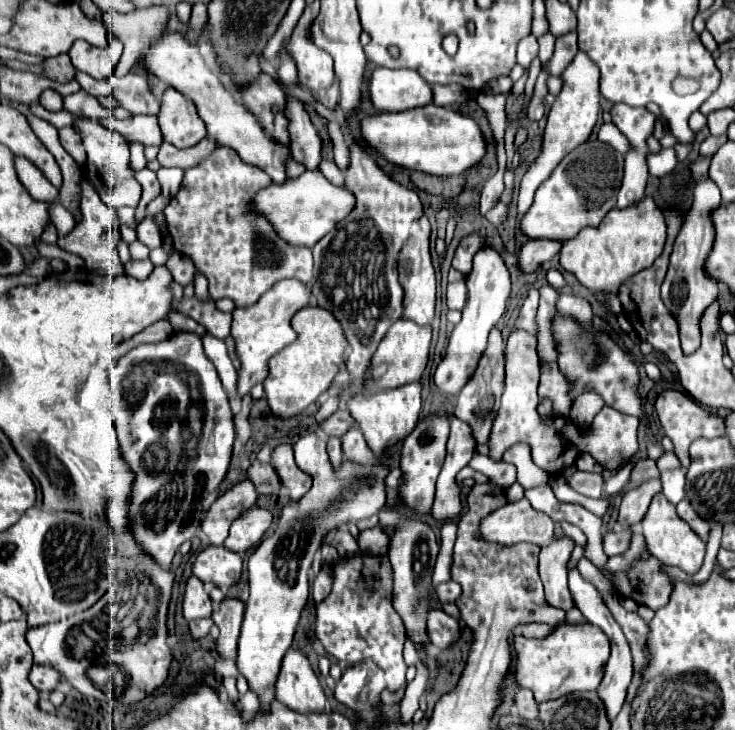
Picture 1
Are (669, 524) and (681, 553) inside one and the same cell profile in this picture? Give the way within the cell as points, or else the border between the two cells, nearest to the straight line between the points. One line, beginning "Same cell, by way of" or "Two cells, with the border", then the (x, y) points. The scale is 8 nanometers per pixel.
Same cell, by way of (670, 541)

